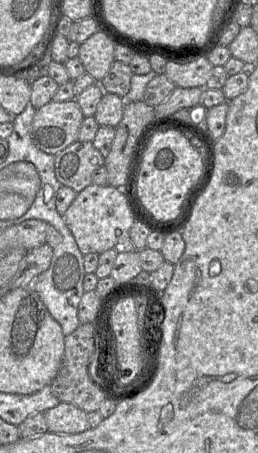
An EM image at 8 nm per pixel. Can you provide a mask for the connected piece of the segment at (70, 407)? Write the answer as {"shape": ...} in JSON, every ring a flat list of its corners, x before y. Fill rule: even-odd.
{"shape":[[60,402,43,414,48,432,51,433,77,434,91,428,87,421,87,413,70,403]]}

